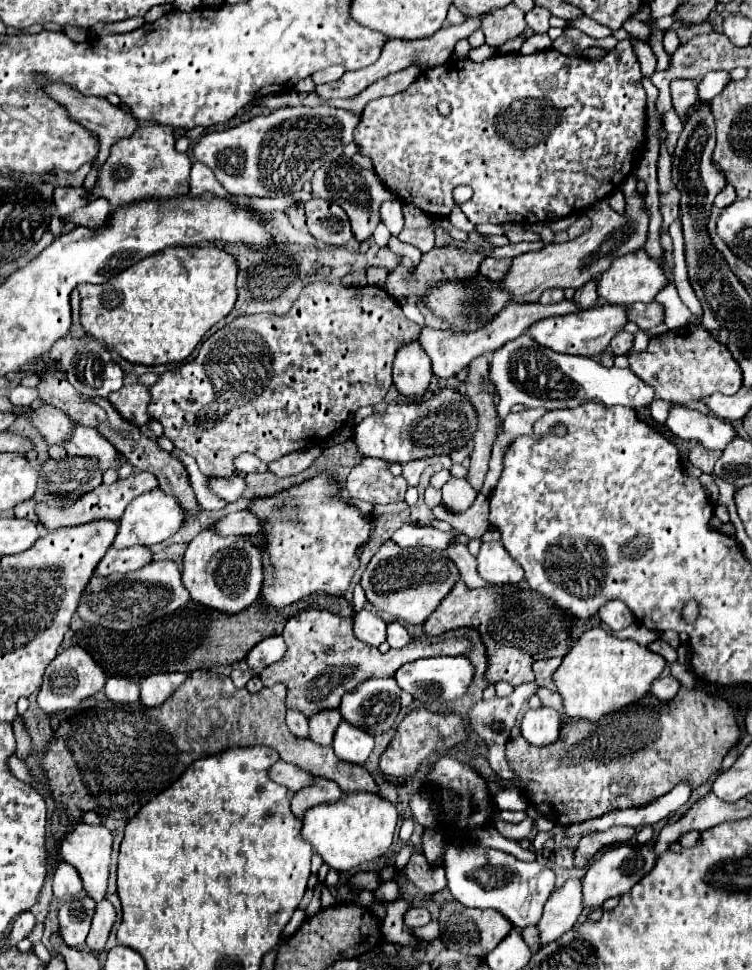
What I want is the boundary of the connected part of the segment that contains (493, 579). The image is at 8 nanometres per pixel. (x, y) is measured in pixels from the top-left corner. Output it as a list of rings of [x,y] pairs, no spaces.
[[[483,542],[477,554],[479,574],[489,584],[519,584],[523,580],[521,566],[509,558],[501,542]]]

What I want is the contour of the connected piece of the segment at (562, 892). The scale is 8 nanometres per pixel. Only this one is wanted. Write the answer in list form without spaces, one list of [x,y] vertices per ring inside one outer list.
[[[567,880],[545,902],[543,916],[537,922],[541,944],[553,942],[557,938],[561,938],[567,930],[571,930],[575,926],[581,910],[583,910],[581,880]]]

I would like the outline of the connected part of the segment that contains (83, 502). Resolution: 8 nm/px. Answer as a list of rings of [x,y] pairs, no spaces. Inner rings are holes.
[[[135,470],[129,478],[125,480],[117,480],[113,484],[101,484],[99,488],[95,488],[93,492],[81,496],[77,500],[75,506],[69,506],[69,508],[49,508],[45,504],[39,504],[37,506],[37,514],[39,514],[39,520],[43,522],[45,528],[49,530],[55,530],[55,528],[61,528],[61,526],[77,526],[77,524],[85,524],[85,522],[91,522],[91,520],[99,520],[99,518],[111,518],[111,520],[119,520],[127,508],[127,504],[137,498],[139,494],[143,492],[149,492],[149,490],[155,490],[159,486],[157,478],[153,478],[153,474],[149,472],[141,472],[141,470]]]

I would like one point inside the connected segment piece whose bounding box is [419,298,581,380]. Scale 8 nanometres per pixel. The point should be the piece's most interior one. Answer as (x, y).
(449, 353)

